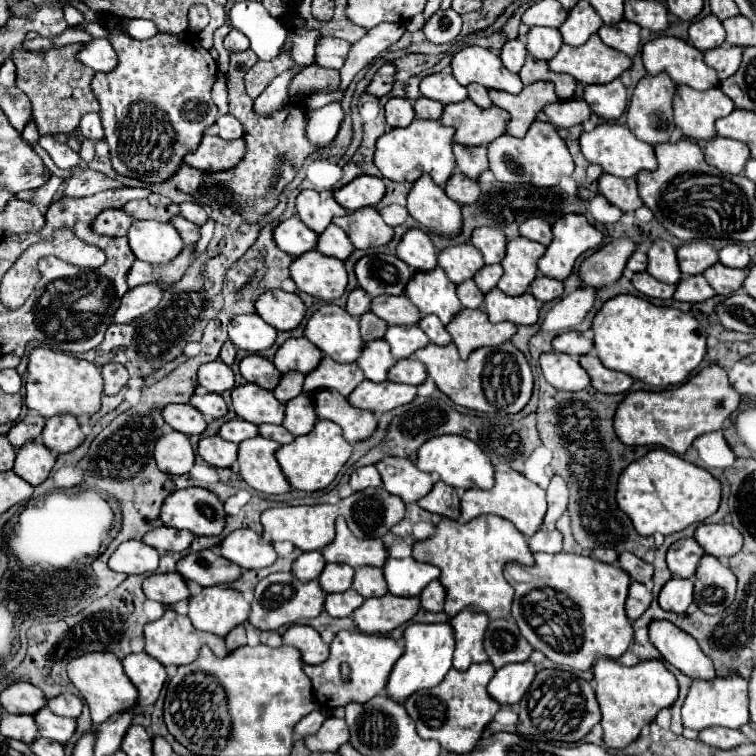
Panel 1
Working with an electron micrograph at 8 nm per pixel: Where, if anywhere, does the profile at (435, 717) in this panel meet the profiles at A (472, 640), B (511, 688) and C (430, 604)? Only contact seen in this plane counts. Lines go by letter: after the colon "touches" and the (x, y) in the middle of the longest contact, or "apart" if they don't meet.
A: touches (469, 667)
B: touches (488, 690)
C: apart

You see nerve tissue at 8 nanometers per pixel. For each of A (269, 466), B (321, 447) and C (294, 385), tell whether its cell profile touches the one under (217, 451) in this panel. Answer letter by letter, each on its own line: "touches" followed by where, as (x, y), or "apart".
A: touches (237, 452)
B: apart
C: apart

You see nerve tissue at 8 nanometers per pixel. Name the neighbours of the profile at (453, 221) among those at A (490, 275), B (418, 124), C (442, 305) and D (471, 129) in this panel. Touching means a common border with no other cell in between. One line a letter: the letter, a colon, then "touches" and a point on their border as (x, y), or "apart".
A: apart
B: touches (431, 178)
C: apart
D: apart

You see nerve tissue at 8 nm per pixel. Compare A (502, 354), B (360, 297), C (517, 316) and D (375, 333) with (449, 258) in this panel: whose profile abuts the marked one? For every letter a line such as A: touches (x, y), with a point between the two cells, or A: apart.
A: apart
B: apart
C: apart
D: apart

